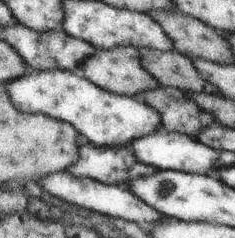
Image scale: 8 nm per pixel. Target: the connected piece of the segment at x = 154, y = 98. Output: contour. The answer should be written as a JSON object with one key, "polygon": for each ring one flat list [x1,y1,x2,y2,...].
{"polygon":[[159,86,149,91,143,91,139,94,144,104,151,105,157,113,160,114,161,129,168,132,176,131,184,133,186,136,197,138,200,131,215,122,214,117,209,112,202,112,197,104,194,104,188,97,184,96,185,92,174,87]]}

